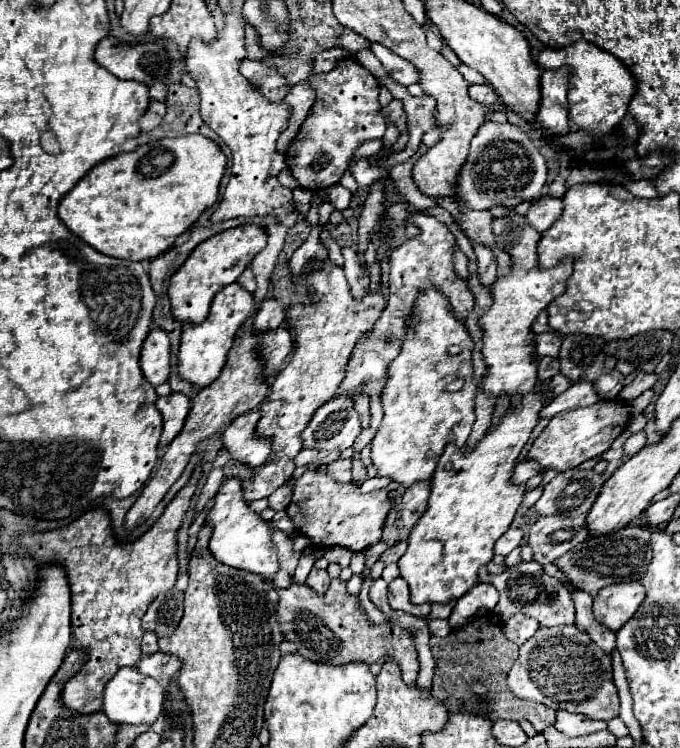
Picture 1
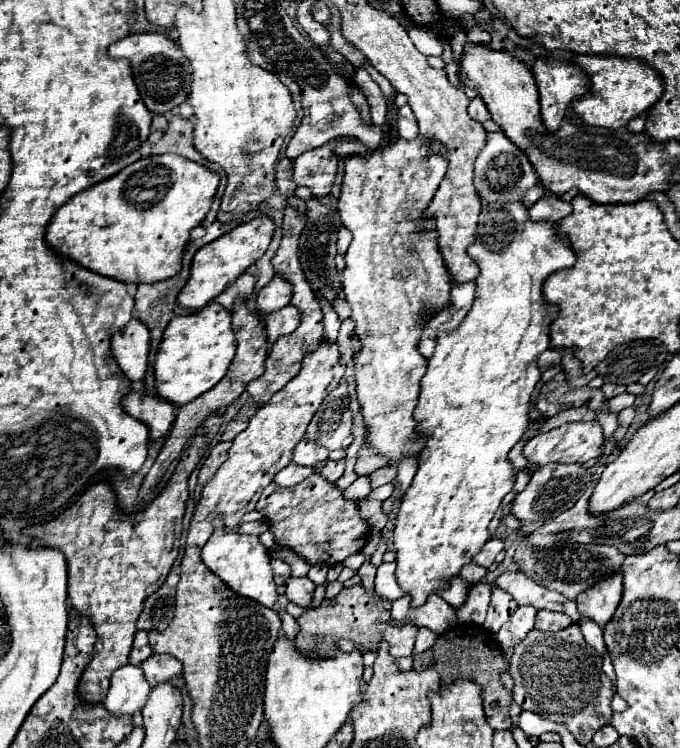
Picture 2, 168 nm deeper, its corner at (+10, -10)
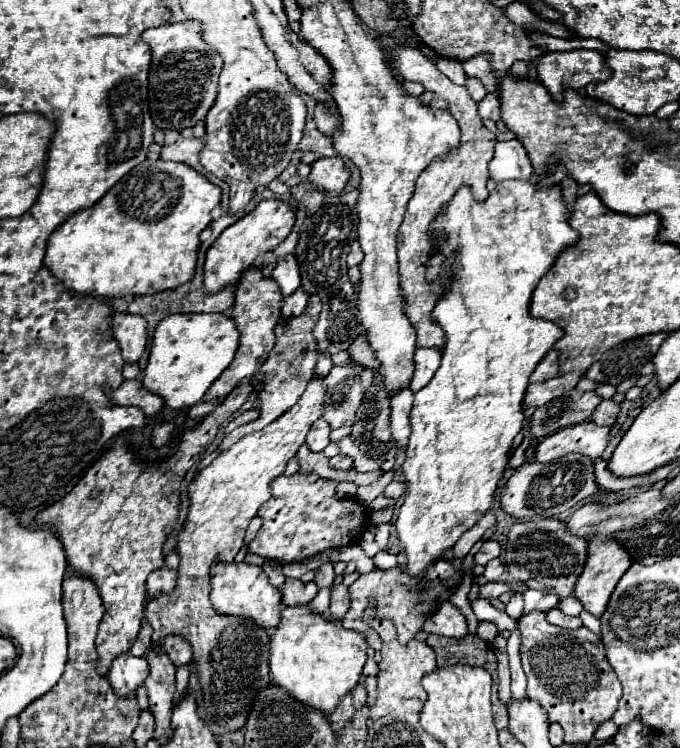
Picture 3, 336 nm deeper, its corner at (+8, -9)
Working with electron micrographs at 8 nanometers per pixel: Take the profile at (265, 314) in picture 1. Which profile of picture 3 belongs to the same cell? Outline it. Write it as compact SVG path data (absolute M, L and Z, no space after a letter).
M288 255L284 259L278 259L276 269L272 271L272 281L276 281L282 297L292 295L300 287L300 277L298 277L298 265L294 261L294 255Z

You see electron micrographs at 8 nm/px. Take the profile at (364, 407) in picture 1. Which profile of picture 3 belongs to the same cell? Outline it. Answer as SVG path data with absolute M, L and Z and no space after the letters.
M314 375L294 407L264 429L242 437L196 475L188 487L192 501L190 513L184 531L178 535L180 569L176 589L174 593L148 601L144 611L146 621L154 629L154 643L168 635L180 635L190 643L210 721L222 723L230 731L238 731L246 725L250 707L266 685L270 685L270 631L246 617L222 615L210 605L210 565L216 557L226 563L236 557L238 549L244 545L250 519L256 515L258 507L270 499L270 481L284 473L288 461L306 443L312 423L318 419L318 413L322 413L324 397L324 377Z

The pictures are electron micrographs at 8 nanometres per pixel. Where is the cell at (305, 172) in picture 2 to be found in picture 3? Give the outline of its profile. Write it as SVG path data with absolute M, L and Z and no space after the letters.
M322 157L312 163L312 173L308 181L320 191L340 193L348 183L348 167L344 165L342 157Z

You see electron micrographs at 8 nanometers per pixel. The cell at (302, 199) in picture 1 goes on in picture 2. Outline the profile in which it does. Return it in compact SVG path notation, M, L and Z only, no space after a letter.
M320 300L320 306L322 306L322 312L324 312L324 340L326 342L336 342L336 336L338 336L338 330L340 330L340 318L338 314L334 312L334 308L330 308L324 300Z

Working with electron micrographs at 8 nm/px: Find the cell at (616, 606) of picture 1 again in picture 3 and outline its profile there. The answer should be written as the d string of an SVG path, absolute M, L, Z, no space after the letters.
M588 541L588 545L590 559L586 561L582 577L578 577L574 597L584 605L588 613L600 617L610 601L616 583L628 571L632 561L626 557L626 549L622 549L618 543L598 545L598 541Z

